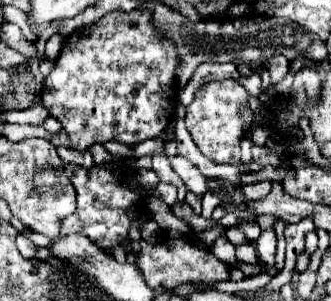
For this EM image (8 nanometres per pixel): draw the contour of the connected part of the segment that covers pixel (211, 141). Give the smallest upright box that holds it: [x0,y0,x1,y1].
[185,79,250,173]

